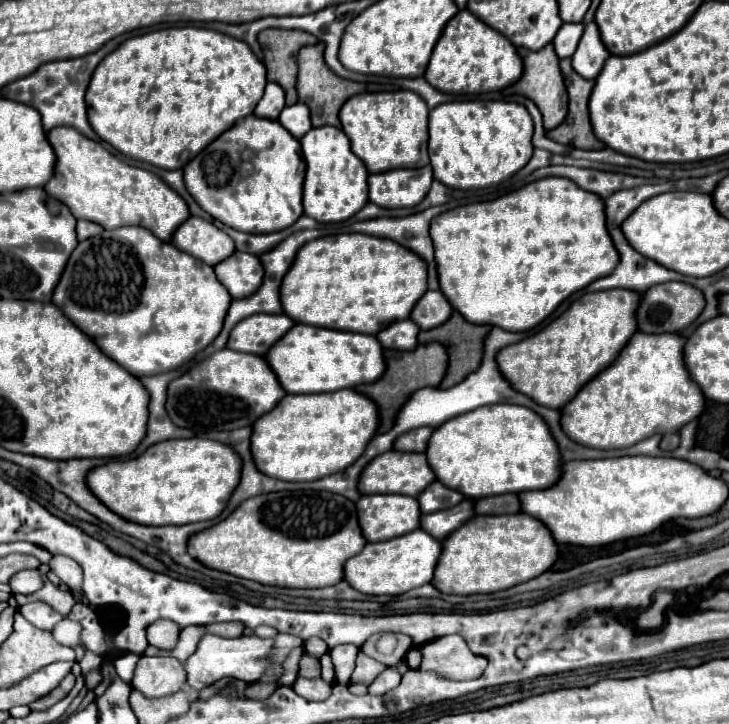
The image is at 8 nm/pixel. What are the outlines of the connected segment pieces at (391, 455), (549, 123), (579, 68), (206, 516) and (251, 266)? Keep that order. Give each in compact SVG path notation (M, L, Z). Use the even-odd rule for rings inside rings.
M387 451L377 455L369 461L359 477L359 493L361 495L375 495L375 493L399 493L417 497L429 483L435 481L435 475L427 463L425 453L401 453L401 451Z
M547 45L543 47L541 51L531 51L525 59L525 69L523 69L523 75L521 79L507 87L505 93L509 95L525 95L529 97L541 111L543 115L543 125L545 129L555 129L567 115L567 91L565 91L565 83L563 83L563 77L561 77L561 71L559 71L559 57L555 55L555 49L553 45Z
M595 21L587 23L585 33L579 41L579 47L577 47L575 55L571 57L573 69L585 79L595 79L601 73L601 69L609 57L611 57L611 53L607 51L607 47L601 41L597 23Z
M171 439L151 445L129 461L109 461L87 473L87 485L99 501L127 521L145 525L181 525L215 519L237 487L239 455L211 439Z
M235 251L213 269L233 299L247 297L247 293L259 289L259 281L263 279L263 267L259 265L259 259L251 253L241 251Z

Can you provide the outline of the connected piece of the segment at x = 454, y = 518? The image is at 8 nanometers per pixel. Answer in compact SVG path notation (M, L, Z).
M465 499L459 505L445 509L445 511L435 511L429 515L421 517L421 529L429 533L435 539L445 539L449 533L459 529L465 521L473 517L473 501Z

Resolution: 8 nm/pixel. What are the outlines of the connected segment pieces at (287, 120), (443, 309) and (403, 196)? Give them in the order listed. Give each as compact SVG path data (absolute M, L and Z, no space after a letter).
M303 103L285 107L283 113L279 115L279 123L297 139L301 139L309 129L311 129L311 119L309 119L309 107Z
M427 291L413 307L409 319L417 323L421 329L433 329L441 323L445 323L451 315L451 305L447 305L447 299L439 291Z
M431 167L393 169L387 173L369 175L369 201L387 207L415 207L421 203L433 183Z

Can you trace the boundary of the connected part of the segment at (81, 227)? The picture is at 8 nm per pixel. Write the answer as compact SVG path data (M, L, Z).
M85 219L77 221L77 237L79 237L79 241L83 241L87 237L93 237L95 233L101 233L101 231L103 231L103 227L95 225L93 221L85 221Z

